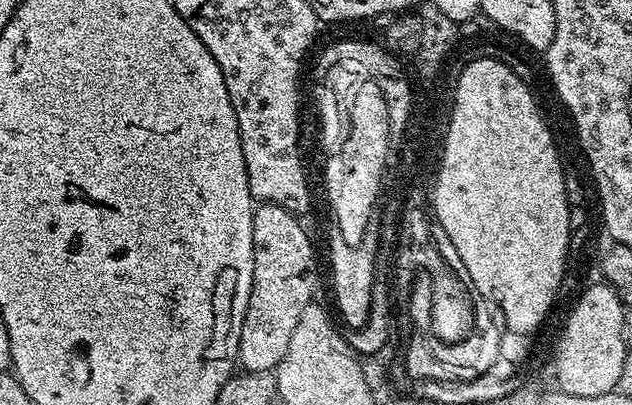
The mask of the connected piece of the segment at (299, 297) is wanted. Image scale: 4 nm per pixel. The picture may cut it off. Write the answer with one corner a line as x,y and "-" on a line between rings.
274,203
260,204
253,212
253,284
251,285
251,297
247,305
247,313
243,317
243,329
239,337
239,349
237,350
237,358
240,366
246,372
253,371
276,371
278,365
283,361
283,357
287,353
287,345
291,345
291,336
295,334
295,325
299,325
299,317
303,317
303,309
307,309
309,303
314,302
317,291
317,255
313,252
313,243
309,240
309,235
305,232
305,227
300,223
298,216
294,212
283,209

